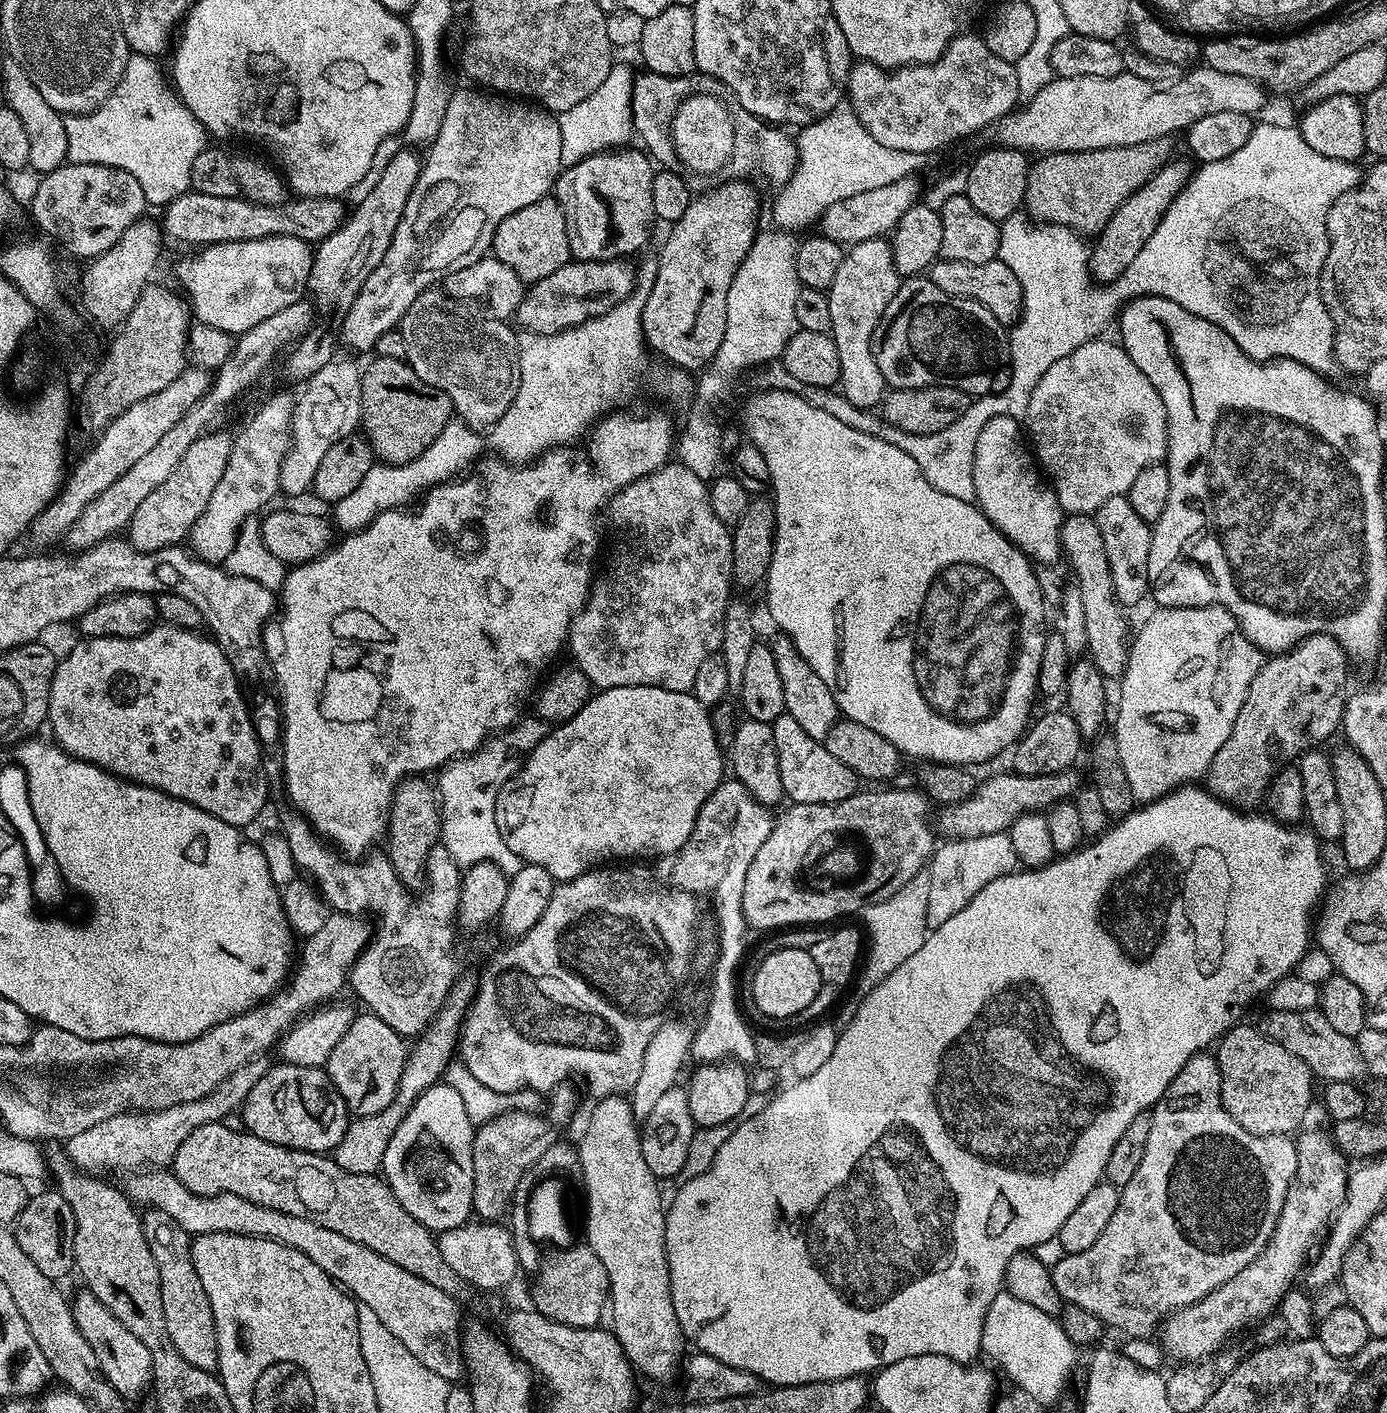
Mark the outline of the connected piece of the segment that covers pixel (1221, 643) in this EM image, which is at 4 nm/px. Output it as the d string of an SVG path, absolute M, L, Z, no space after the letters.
M1222 606L1157 607L1155 611L1131 641L1128 666L1118 680L1120 705L1114 708L1118 758L1122 758L1122 770L1126 770L1130 790L1134 790L1134 798L1140 804L1149 804L1173 788L1199 781L1196 779L1207 773L1214 754L1218 754L1226 738L1230 738L1238 710L1242 710L1242 702L1246 702L1250 682L1254 682L1254 674L1258 674L1266 659L1265 653L1246 638L1230 610Z

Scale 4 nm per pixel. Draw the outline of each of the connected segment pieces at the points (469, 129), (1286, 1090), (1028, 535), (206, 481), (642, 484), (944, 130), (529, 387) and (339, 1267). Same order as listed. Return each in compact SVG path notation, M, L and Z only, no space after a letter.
M472 86L467 87L460 88L457 91L455 89L449 93L442 127L429 145L428 157L426 155L423 157L418 180L414 184L410 196L406 199L405 210L402 212L402 218L398 222L397 229L394 230L393 240L390 242L389 249L385 257L382 258L382 262L374 268L374 272L366 279L365 285L362 286L361 292L354 300L349 313L345 316L342 327L342 344L343 346L345 344L348 348L353 348L356 352L371 353L375 349L378 338L382 338L382 334L393 331L399 325L400 319L406 314L406 310L410 310L414 298L418 298L422 293L429 291L435 285L432 284L435 280L436 283L443 281L449 272L462 270L462 266L470 266L474 262L481 260L483 256L489 255L492 239L502 222L502 218L510 218L510 214L514 214L514 210L522 210L522 206L530 206L544 196L549 195L555 189L556 180L560 177L564 168L564 163L562 162L561 126L559 117L555 113L551 113L548 109L520 98L493 93Z
M1241 1022L1220 1037L1214 1055L1220 1071L1220 1097L1230 1118L1234 1118L1238 1126L1259 1136L1286 1136L1301 1127L1299 1124L1312 1104L1314 1077L1312 1069L1302 1062L1302 1058L1298 1058L1298 1054L1290 1054L1286 1046L1278 1046L1278 1042L1271 1040L1259 1027L1251 1028L1248 1022Z
M995 416L982 426L974 446L975 503L984 517L1007 540L1012 541L1037 565L1055 565L1060 560L1060 526L1065 511L1061 508L1051 483L1042 481L1042 472L1026 443L1022 424L1015 416Z
M205 431L182 454L182 462L174 466L174 471L154 494L150 494L138 510L134 510L134 518L126 529L127 539L140 552L157 552L160 548L171 548L189 539L194 522L206 510L206 502L210 502L210 494L214 494L214 486L218 486L218 478L222 478L222 470L230 458L230 450L234 439L233 433Z
M669 462L658 469L654 474L643 476L635 480L630 486L626 486L617 492L606 505L608 520L616 531L616 544L612 553L608 556L608 565L604 573L593 579L592 587L588 593L588 600L584 603L583 610L572 620L572 629L568 631L567 647L572 648L572 656L575 667L587 678L589 685L597 689L617 688L618 686L658 686L666 690L678 690L679 692L691 692L694 686L694 678L698 675L698 665L706 658L717 655L720 652L720 644L723 641L723 620L726 614L730 597L734 592L732 583L732 534L729 525L718 522L714 510L710 510L710 498L708 497L708 484L697 474L688 470L679 462Z
M965 34L963 36L956 36L948 45L944 53L940 55L932 64L911 64L908 68L897 68L889 70L878 66L874 62L866 62L865 60L853 63L850 74L848 75L848 86L846 89L846 99L853 106L852 115L858 121L859 125L865 129L870 135L874 136L875 141L882 142L886 147L893 150L913 151L914 154L931 154L936 152L939 148L944 148L947 144L952 144L955 140L964 140L967 136L972 136L975 132L982 128L988 129L995 125L997 120L1007 116L1009 112L1017 107L1020 100L1020 91L1018 90L1018 78L1016 77L1016 65L1010 61L1004 61L994 54L993 50L987 45L984 39L979 35Z
M637 286L632 295L627 296L614 310L605 316L582 322L558 334L534 334L524 332L519 337L520 346L520 386L510 410L502 414L497 424L490 429L495 451L513 465L531 462L553 448L572 446L576 439L587 437L598 418L619 409L623 400L628 400L636 392L636 379L648 368L650 349L642 330L642 310L648 297L648 288Z
M141 1170L129 1175L127 1180L126 1195L134 1205L145 1204L145 1209L170 1214L170 1218L174 1218L178 1226L193 1238L202 1234L242 1234L282 1242L282 1246L302 1250L310 1262L322 1266L328 1277L345 1292L359 1303L370 1306L370 1310L381 1319L382 1326L386 1326L386 1330L390 1330L390 1334L394 1334L394 1338L398 1338L398 1342L402 1342L402 1346L406 1346L422 1366L434 1370L438 1378L449 1382L459 1381L456 1379L465 1375L461 1305L442 1290L430 1286L430 1282L410 1274L410 1270L402 1270L402 1266L390 1262L382 1254L364 1244L350 1242L350 1238L326 1230L326 1226L318 1226L318 1222L310 1222L310 1218L282 1214L282 1210L258 1206L258 1202L250 1202L238 1194L194 1194L168 1170Z

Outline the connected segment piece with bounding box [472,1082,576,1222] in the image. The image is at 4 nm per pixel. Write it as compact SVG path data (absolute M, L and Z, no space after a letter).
M565 1082L551 1093L546 1109L549 1121L544 1120L543 1115L512 1111L488 1120L476 1128L472 1211L481 1221L499 1221L500 1215L509 1211L519 1179L538 1163L548 1147L557 1143L558 1137L552 1124L571 1122L572 1115L576 1112L576 1092L570 1085L571 1083Z

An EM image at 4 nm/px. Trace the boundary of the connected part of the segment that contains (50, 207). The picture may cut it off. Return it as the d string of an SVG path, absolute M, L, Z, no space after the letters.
M63 163L53 172L45 172L39 177L40 185L36 188L36 197L32 200L32 220L49 236L53 245L61 244L72 256L83 262L91 262L102 255L136 220L145 215L144 208L149 207L146 194L142 194L142 186L131 174L126 174L123 166L102 166L101 164L70 164Z

